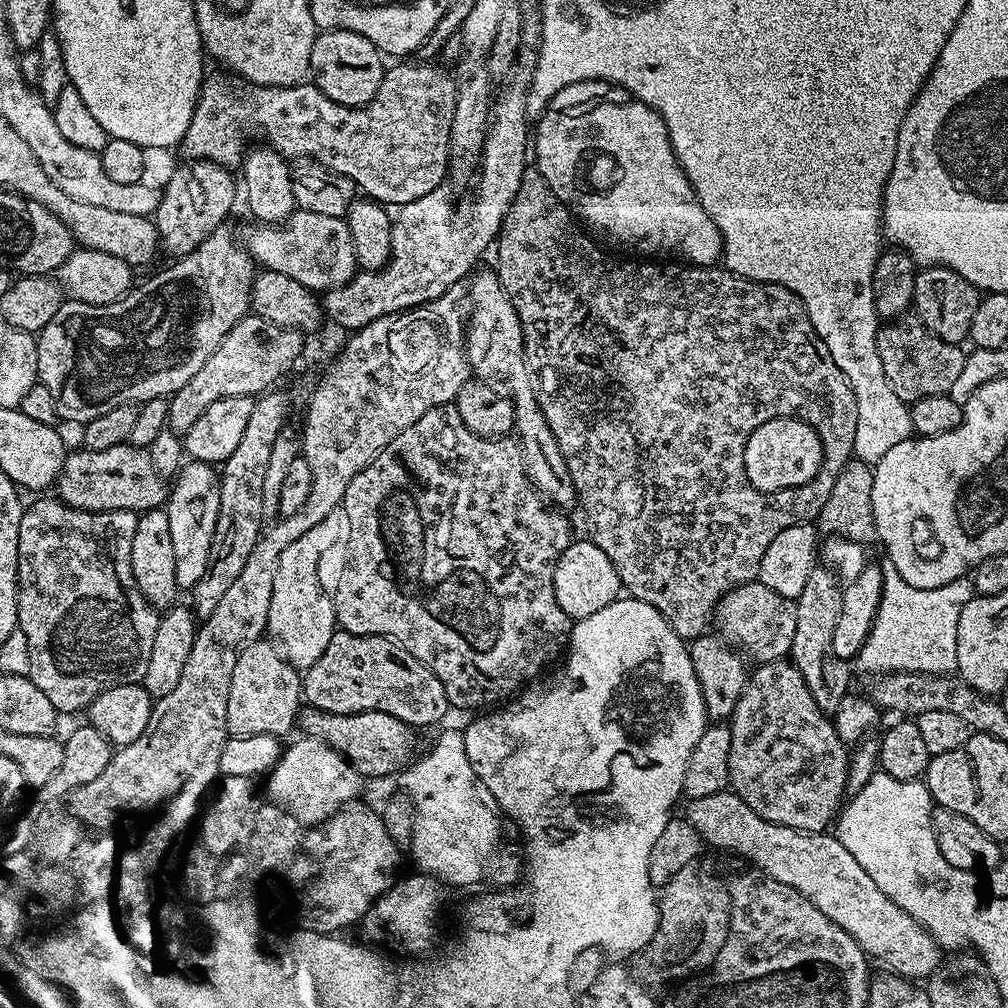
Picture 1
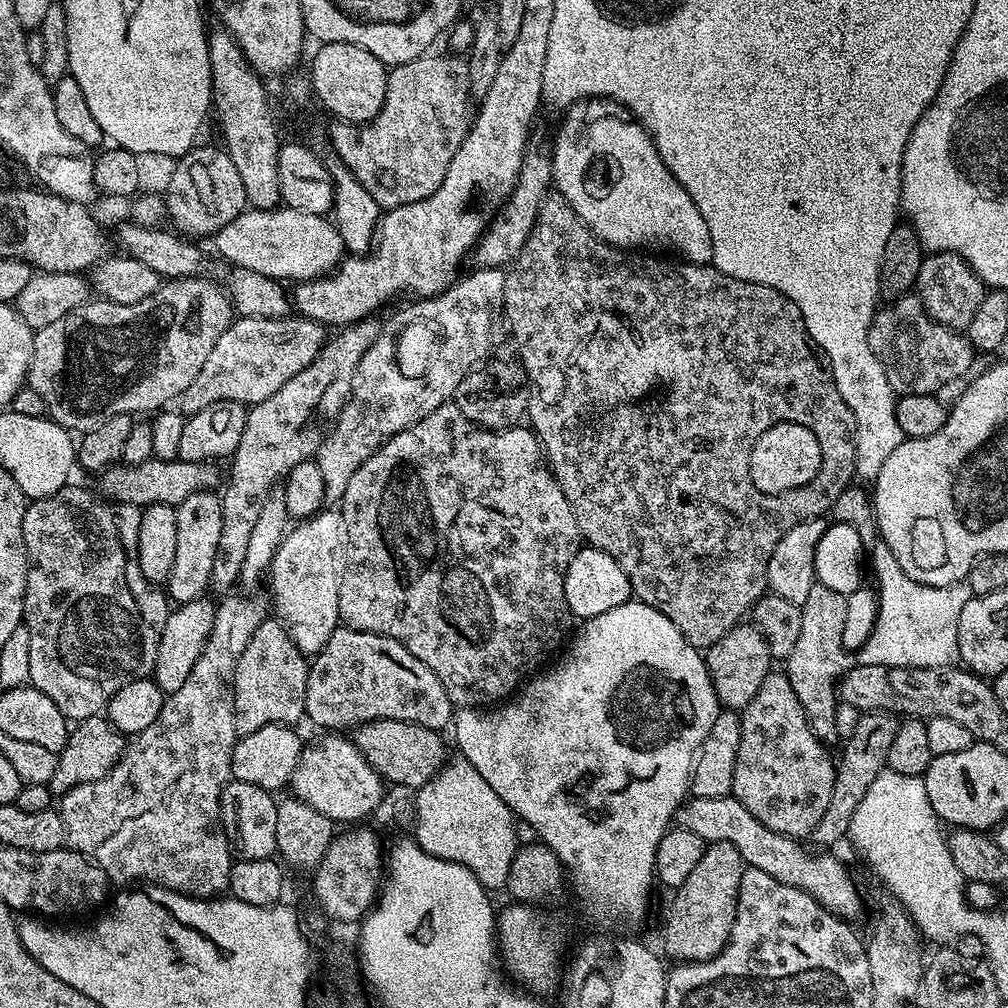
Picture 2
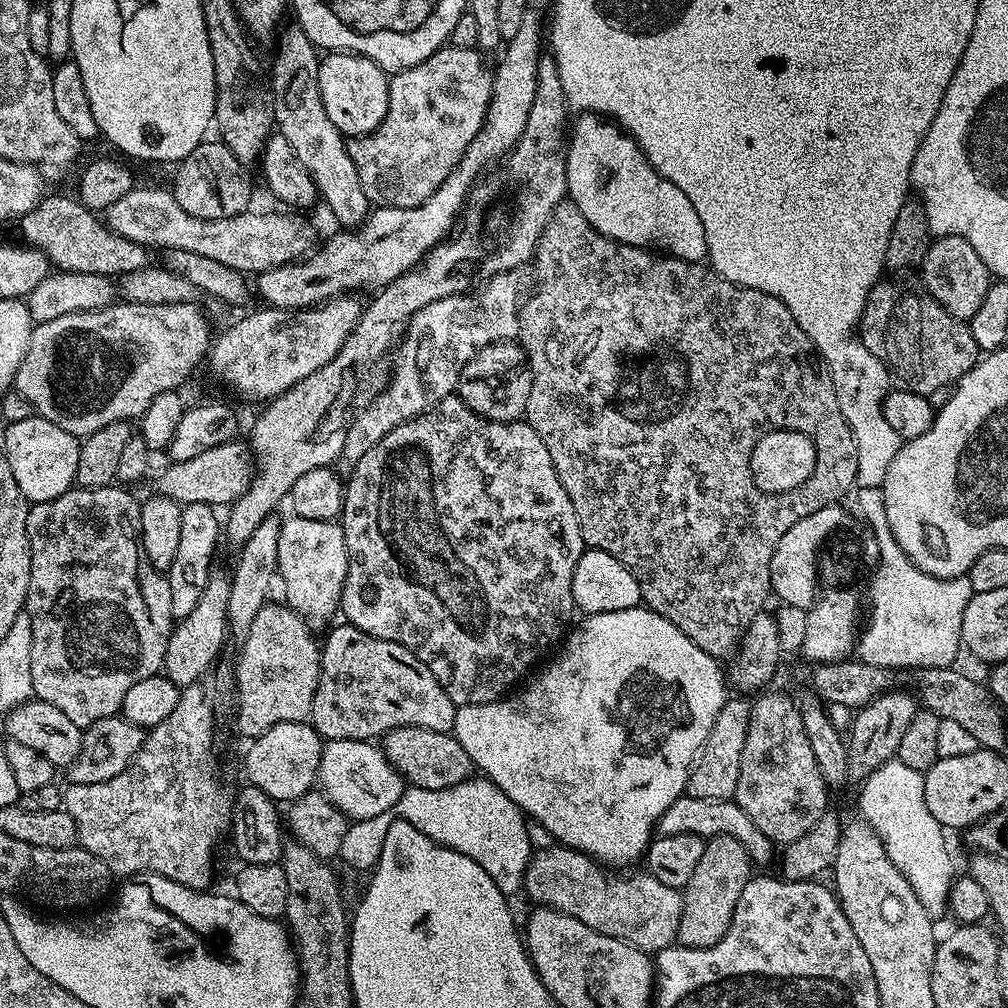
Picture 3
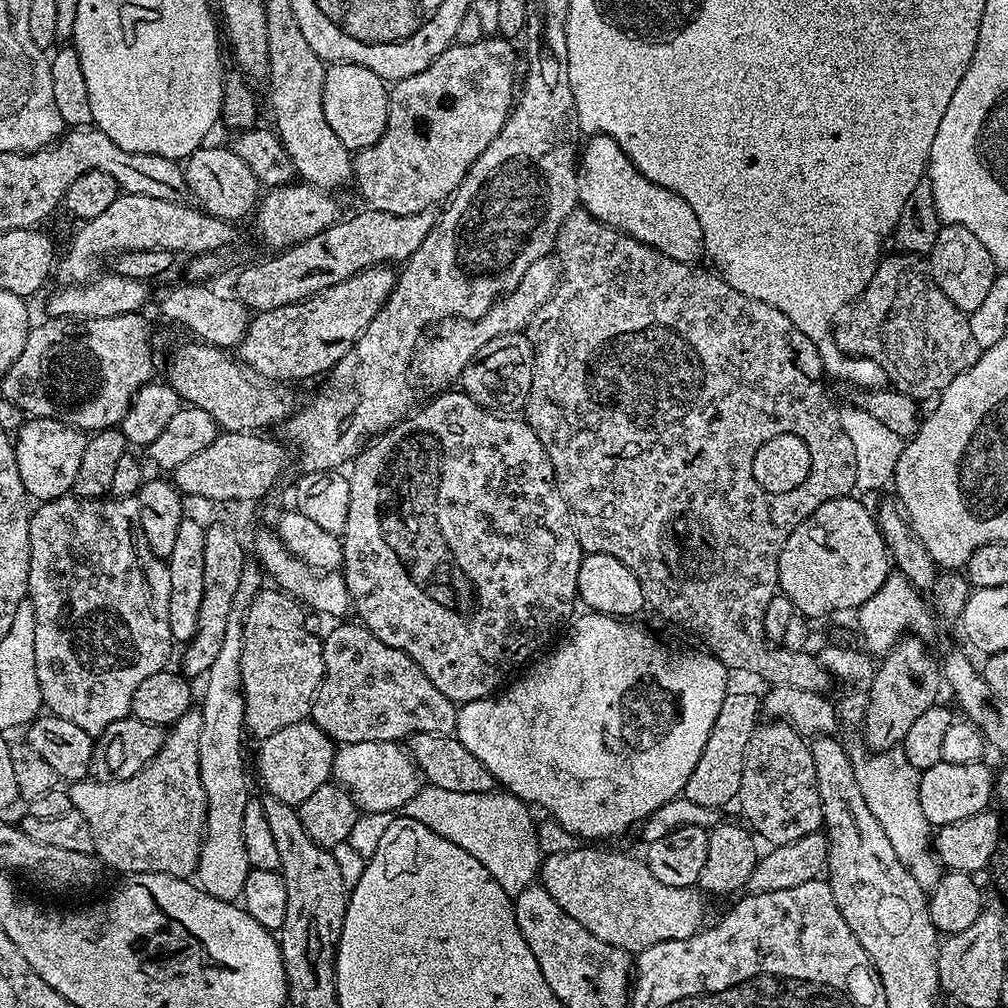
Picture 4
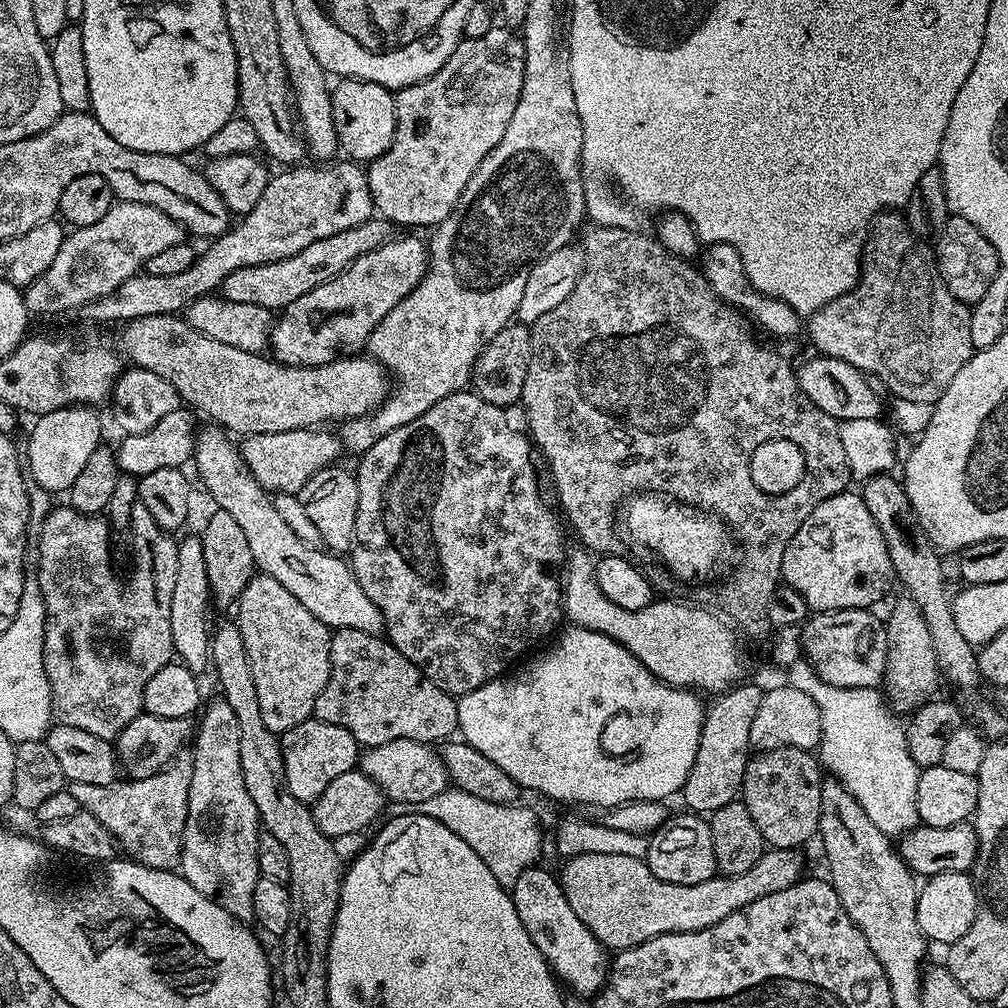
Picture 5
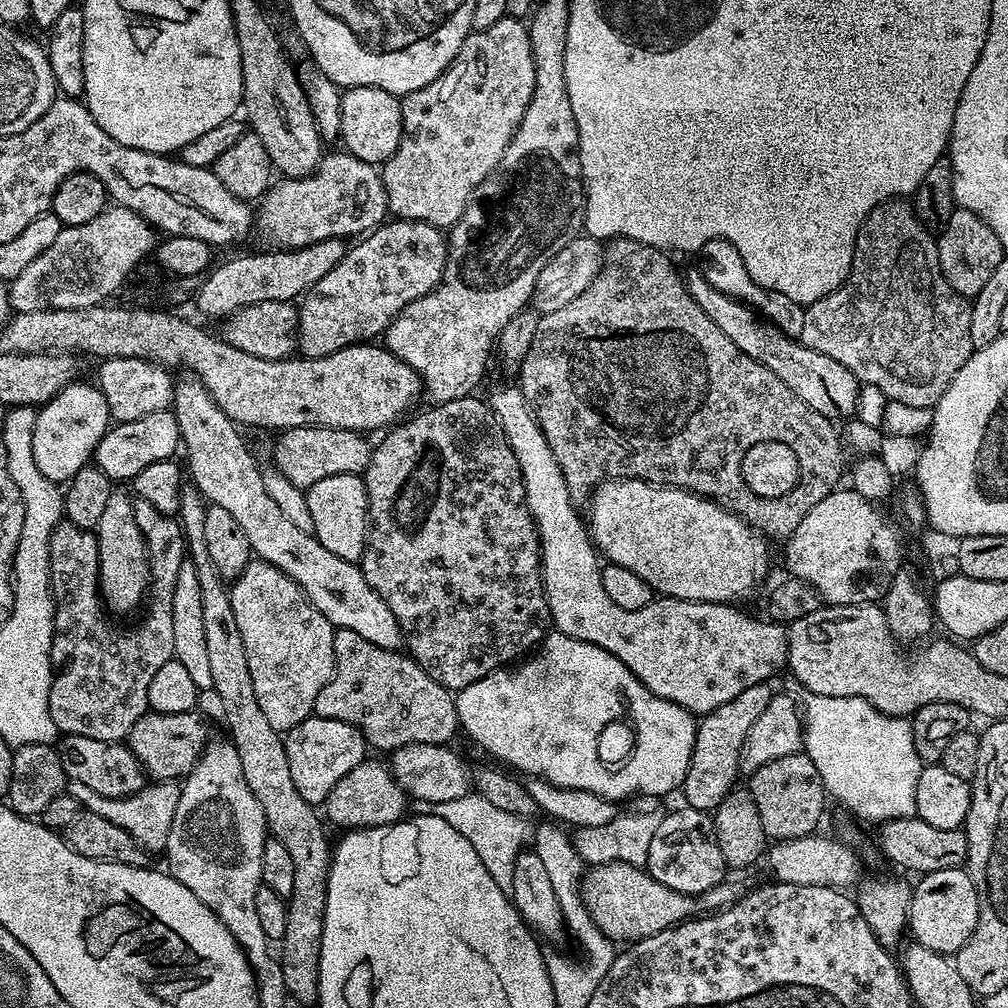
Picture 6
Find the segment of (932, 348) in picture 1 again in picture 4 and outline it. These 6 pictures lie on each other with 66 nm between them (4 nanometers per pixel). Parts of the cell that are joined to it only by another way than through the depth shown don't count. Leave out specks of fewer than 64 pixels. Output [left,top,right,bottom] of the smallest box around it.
[835,254,981,402]

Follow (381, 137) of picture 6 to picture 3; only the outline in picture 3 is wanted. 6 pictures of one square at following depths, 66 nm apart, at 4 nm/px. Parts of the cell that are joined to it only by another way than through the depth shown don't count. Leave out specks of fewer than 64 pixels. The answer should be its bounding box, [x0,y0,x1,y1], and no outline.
[318,52,390,138]

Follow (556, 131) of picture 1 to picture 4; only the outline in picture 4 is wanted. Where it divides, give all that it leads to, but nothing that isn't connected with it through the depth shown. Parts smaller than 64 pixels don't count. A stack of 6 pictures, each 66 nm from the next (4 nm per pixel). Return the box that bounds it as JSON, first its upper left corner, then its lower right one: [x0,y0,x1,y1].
[578,134,686,260]

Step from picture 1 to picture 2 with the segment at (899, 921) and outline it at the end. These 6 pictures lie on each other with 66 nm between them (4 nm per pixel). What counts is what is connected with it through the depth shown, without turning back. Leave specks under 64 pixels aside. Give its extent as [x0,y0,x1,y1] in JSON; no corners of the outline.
[674,794,860,921]

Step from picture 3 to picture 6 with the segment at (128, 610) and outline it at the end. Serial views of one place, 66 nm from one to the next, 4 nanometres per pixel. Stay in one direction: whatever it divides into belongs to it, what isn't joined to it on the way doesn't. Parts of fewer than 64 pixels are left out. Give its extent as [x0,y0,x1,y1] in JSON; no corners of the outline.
[50,498,186,742]

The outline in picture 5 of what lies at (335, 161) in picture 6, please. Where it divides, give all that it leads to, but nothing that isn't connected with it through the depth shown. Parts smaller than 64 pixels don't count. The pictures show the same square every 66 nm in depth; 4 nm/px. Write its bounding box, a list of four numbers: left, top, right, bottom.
[82,162,374,324]

